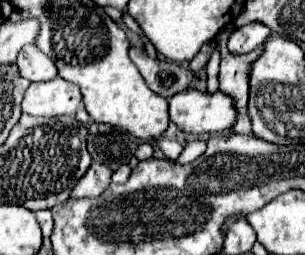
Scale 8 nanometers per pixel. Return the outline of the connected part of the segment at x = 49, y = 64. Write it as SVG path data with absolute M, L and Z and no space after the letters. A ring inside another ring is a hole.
M36 46L22 48L16 64L20 68L20 74L30 82L46 82L58 76L54 62Z

